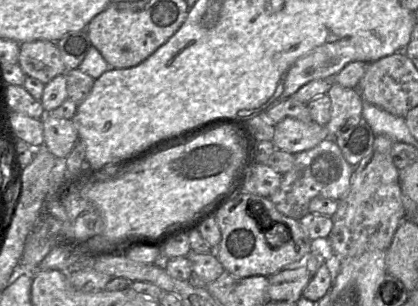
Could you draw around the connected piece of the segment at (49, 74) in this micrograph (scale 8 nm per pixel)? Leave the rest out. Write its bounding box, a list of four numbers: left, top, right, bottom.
[18,40,67,84]

